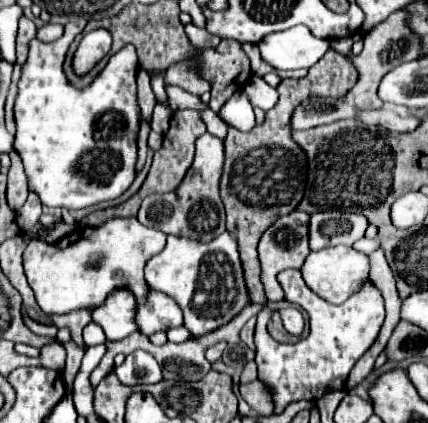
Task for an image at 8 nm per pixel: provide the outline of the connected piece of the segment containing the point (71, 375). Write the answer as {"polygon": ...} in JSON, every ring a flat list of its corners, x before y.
{"polygon":[[70,340,70,342,64,344,64,348,67,353,66,364,62,373,62,378,66,389,68,391,72,391,73,382,80,369,81,360,84,356,86,347,80,347]]}

